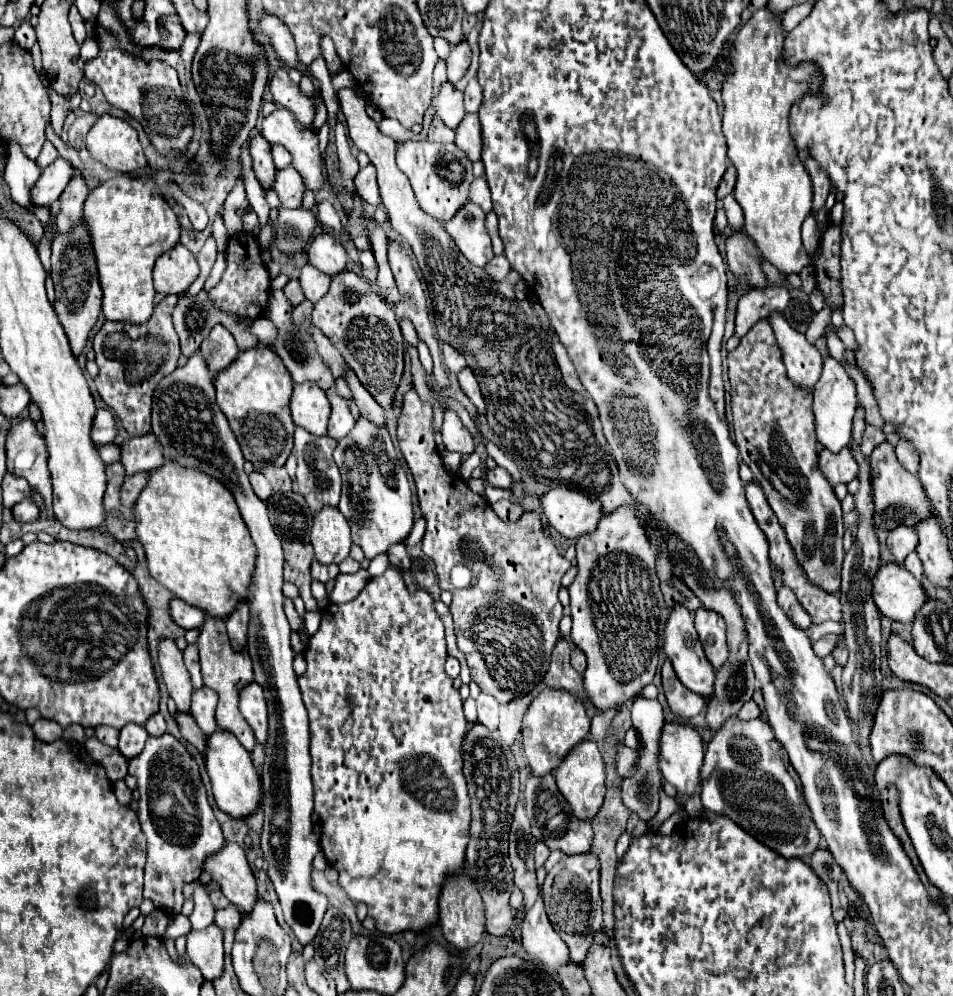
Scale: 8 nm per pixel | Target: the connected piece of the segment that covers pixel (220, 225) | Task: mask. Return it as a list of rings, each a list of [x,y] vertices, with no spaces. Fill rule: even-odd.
[[[217,213],[216,218],[213,223],[213,236],[216,240],[218,252],[224,252],[226,249],[227,242],[229,240],[229,235],[227,233],[224,220],[220,213]]]

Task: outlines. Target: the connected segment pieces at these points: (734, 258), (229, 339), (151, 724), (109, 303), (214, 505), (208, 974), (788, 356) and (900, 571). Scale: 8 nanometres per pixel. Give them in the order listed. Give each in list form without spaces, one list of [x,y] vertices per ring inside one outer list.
[[[732,232],[732,236],[726,240],[726,260],[736,278],[746,280],[754,288],[766,286],[766,276],[760,268],[762,254],[748,234]]]
[[[216,326],[210,336],[202,342],[202,356],[210,368],[212,374],[222,372],[232,360],[240,354],[240,348],[236,346],[234,336],[224,328]]]
[[[160,712],[154,714],[154,716],[150,716],[150,720],[144,724],[144,728],[148,730],[150,736],[162,736],[162,734],[166,734],[166,722],[164,722],[164,718],[162,718]]]
[[[146,168],[144,174],[136,178],[112,178],[94,188],[86,202],[84,202],[84,220],[88,226],[88,232],[92,236],[92,246],[98,262],[100,272],[100,284],[104,292],[102,300],[102,312],[106,320],[132,320],[136,324],[144,324],[150,320],[154,312],[154,288],[152,288],[152,268],[158,256],[172,250],[180,240],[180,222],[174,214],[174,210],[168,206],[164,196],[160,196],[160,190],[156,188],[156,182]]]
[[[166,460],[162,468],[150,472],[148,486],[140,494],[134,514],[150,574],[176,598],[220,620],[234,612],[238,600],[246,602],[256,548],[234,504],[234,496],[224,484],[196,468],[184,468]]]
[[[216,924],[204,930],[190,930],[186,936],[186,954],[192,964],[202,972],[204,980],[216,980],[224,972],[224,950],[222,950],[222,928]]]
[[[774,314],[770,324],[782,350],[790,380],[794,380],[800,388],[814,388],[822,372],[822,356],[818,348],[810,344],[804,334],[786,324],[782,314]]]
[[[880,564],[878,566],[878,570],[874,574],[874,580],[872,580],[872,596],[874,596],[874,602],[876,602],[878,610],[884,616],[888,616],[892,620],[898,620],[898,622],[906,622],[906,624],[914,622],[916,612],[926,602],[926,594],[922,590],[920,582],[902,564]]]

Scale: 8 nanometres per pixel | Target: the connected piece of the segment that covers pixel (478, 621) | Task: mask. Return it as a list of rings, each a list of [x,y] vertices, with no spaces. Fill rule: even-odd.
[[[412,388],[404,396],[402,414],[398,420],[400,450],[408,462],[418,488],[420,510],[426,518],[426,534],[422,540],[422,552],[434,562],[438,586],[452,594],[450,612],[454,616],[458,648],[466,654],[472,680],[482,692],[492,694],[498,702],[512,702],[518,696],[528,694],[534,686],[544,680],[550,668],[550,656],[556,640],[560,638],[558,624],[562,620],[562,604],[558,602],[560,578],[570,568],[570,562],[554,546],[552,538],[544,532],[544,524],[538,512],[524,512],[514,522],[504,522],[496,516],[484,496],[472,492],[458,474],[450,474],[442,466],[434,442],[432,428],[434,410],[428,400],[422,400]],[[456,564],[464,564],[472,570],[472,590],[456,590],[450,582],[450,570]]]

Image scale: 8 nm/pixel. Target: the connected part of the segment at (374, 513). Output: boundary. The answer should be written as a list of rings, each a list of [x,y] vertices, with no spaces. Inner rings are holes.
[[[360,418],[350,434],[338,442],[334,462],[342,474],[338,510],[350,520],[352,542],[362,548],[368,560],[378,554],[388,554],[392,544],[404,544],[414,526],[412,490],[390,434],[366,418]]]

